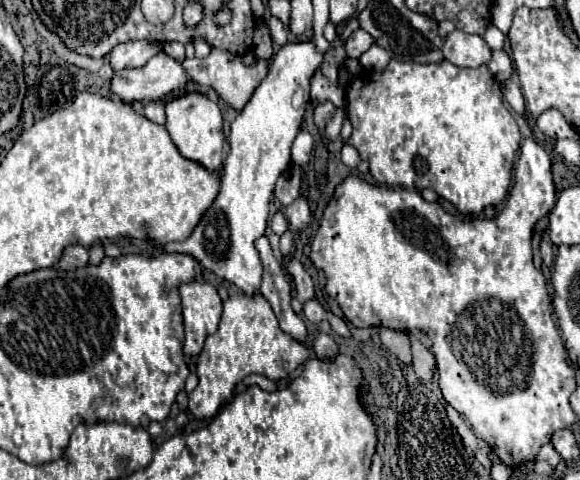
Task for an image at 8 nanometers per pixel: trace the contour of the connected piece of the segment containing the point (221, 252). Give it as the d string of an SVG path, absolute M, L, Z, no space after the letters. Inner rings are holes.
M313 38L293 40L277 50L271 60L269 74L255 88L251 100L231 124L231 152L223 164L221 190L217 198L187 240L163 246L165 252L193 256L203 270L235 284L245 296L255 296L261 288L263 266L255 240L265 234L275 182L291 164L291 144L301 128L311 100L311 78L317 70L321 70L323 56L325 54L317 50Z

